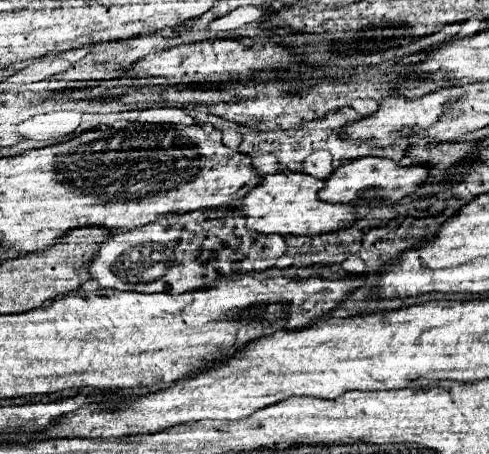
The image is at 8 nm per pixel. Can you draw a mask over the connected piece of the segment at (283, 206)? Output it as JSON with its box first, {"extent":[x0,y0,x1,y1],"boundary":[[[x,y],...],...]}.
{"extent":[241,172,357,236],"boundary":[[[279,172],[273,176],[265,176],[263,182],[243,198],[245,206],[241,208],[241,212],[247,220],[247,228],[261,234],[311,236],[353,226],[357,222],[355,206],[323,202],[317,196],[319,190],[323,190],[323,186],[323,180],[303,172]]]}

